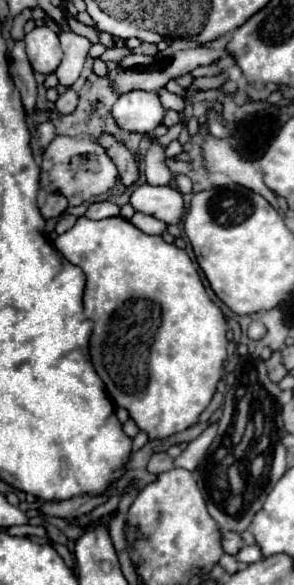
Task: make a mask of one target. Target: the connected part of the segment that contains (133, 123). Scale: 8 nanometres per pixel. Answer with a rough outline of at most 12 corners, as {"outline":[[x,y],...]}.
{"outline":[[153,91],[121,95],[111,115],[129,133],[151,133],[165,115]]}

